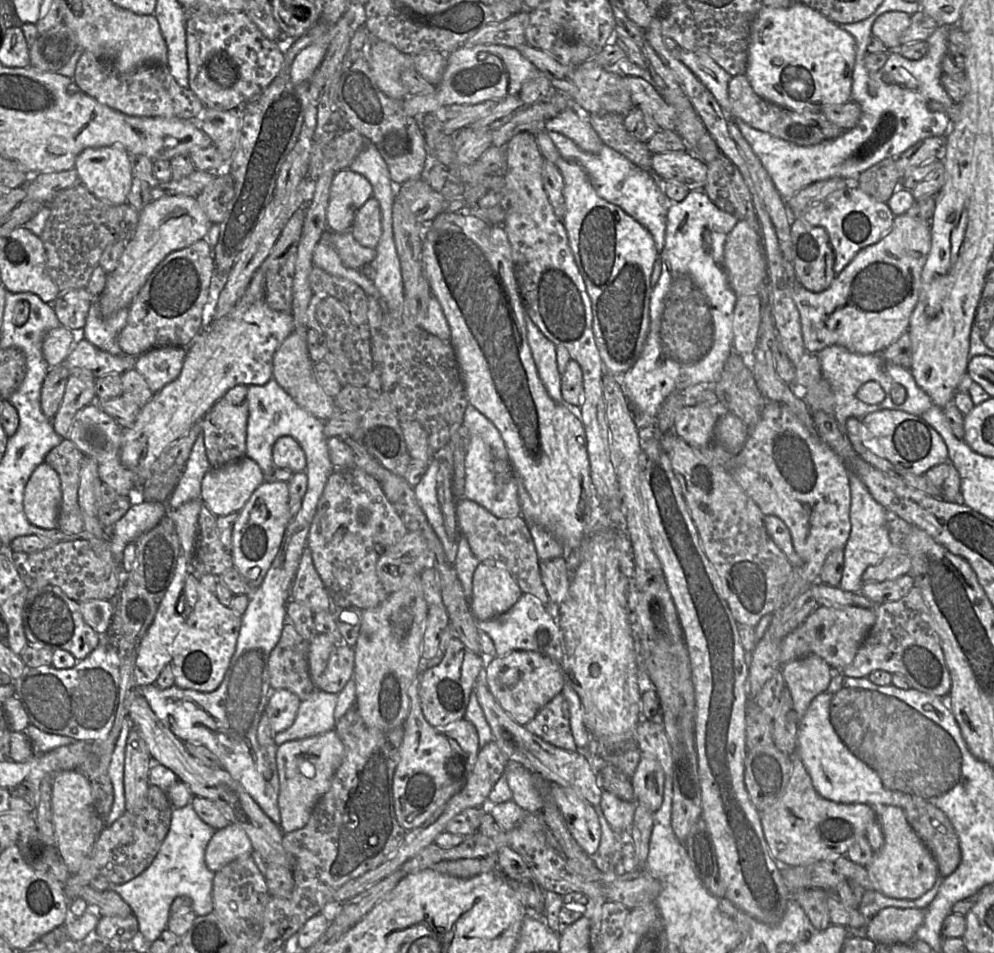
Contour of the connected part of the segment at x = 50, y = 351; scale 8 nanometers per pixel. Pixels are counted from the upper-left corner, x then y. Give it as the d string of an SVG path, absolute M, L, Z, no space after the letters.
M63 326L51 329L44 337L42 352L50 367L61 365L76 346L77 340L83 337L82 332L73 332Z

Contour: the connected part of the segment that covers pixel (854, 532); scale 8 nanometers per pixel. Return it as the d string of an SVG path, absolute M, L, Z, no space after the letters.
M854 474L850 476L851 507L850 522L851 532L844 547L844 568L839 587L848 592L860 592L862 576L870 566L878 564L894 546L888 529L889 513L871 495L863 482Z

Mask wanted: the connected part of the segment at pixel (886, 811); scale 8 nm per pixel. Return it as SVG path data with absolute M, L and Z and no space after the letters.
M890 805L871 807L876 811L877 820L879 821L884 834L884 845L882 849L878 853L874 854L869 865L865 867L873 882L874 889L895 899L915 900L920 898L933 887L939 877L936 860L909 825L906 813L903 809Z

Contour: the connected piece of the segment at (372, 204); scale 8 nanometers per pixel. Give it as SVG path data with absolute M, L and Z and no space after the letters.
M373 196L357 211L350 233L363 246L376 249L382 235L381 208Z

